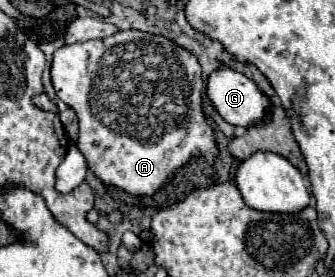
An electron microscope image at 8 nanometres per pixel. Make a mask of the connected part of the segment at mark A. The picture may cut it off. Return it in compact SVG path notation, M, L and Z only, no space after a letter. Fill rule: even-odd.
M117 31L103 41L63 45L53 53L51 83L79 119L77 147L85 155L89 169L107 185L115 185L131 195L153 195L165 185L177 167L185 165L197 151L217 153L215 135L203 117L203 79L197 59L173 41L143 31Z

